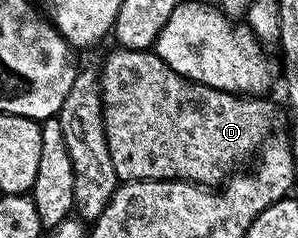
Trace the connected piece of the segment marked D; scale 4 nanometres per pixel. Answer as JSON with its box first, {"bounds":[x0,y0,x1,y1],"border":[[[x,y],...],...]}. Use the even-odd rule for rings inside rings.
{"bounds":[98,47,280,187],"border":[[[116,47],[113,50],[113,53],[104,61],[104,70],[102,68],[99,70],[98,84],[104,95],[104,130],[106,131],[106,143],[110,147],[110,159],[114,163],[114,171],[121,182],[193,181],[196,185],[216,187],[237,168],[237,166],[235,167],[236,161],[244,161],[248,156],[251,158],[259,150],[260,146],[269,140],[271,133],[268,132],[275,127],[280,113],[270,102],[264,101],[268,99],[253,99],[248,95],[237,95],[235,93],[227,93],[224,89],[206,87],[205,85],[201,85],[199,81],[188,81],[182,75],[175,73],[155,51],[126,49],[123,47]]]}

